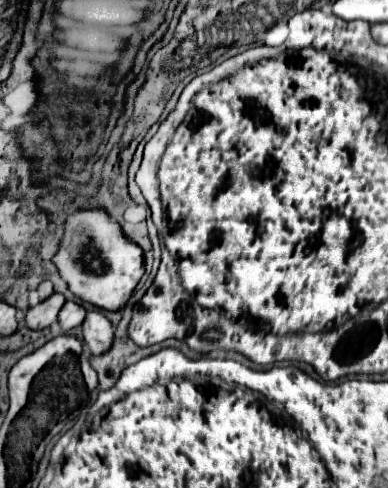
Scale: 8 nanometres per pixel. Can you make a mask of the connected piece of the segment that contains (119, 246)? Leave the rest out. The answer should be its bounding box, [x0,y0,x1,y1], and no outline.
[52,210,144,312]

